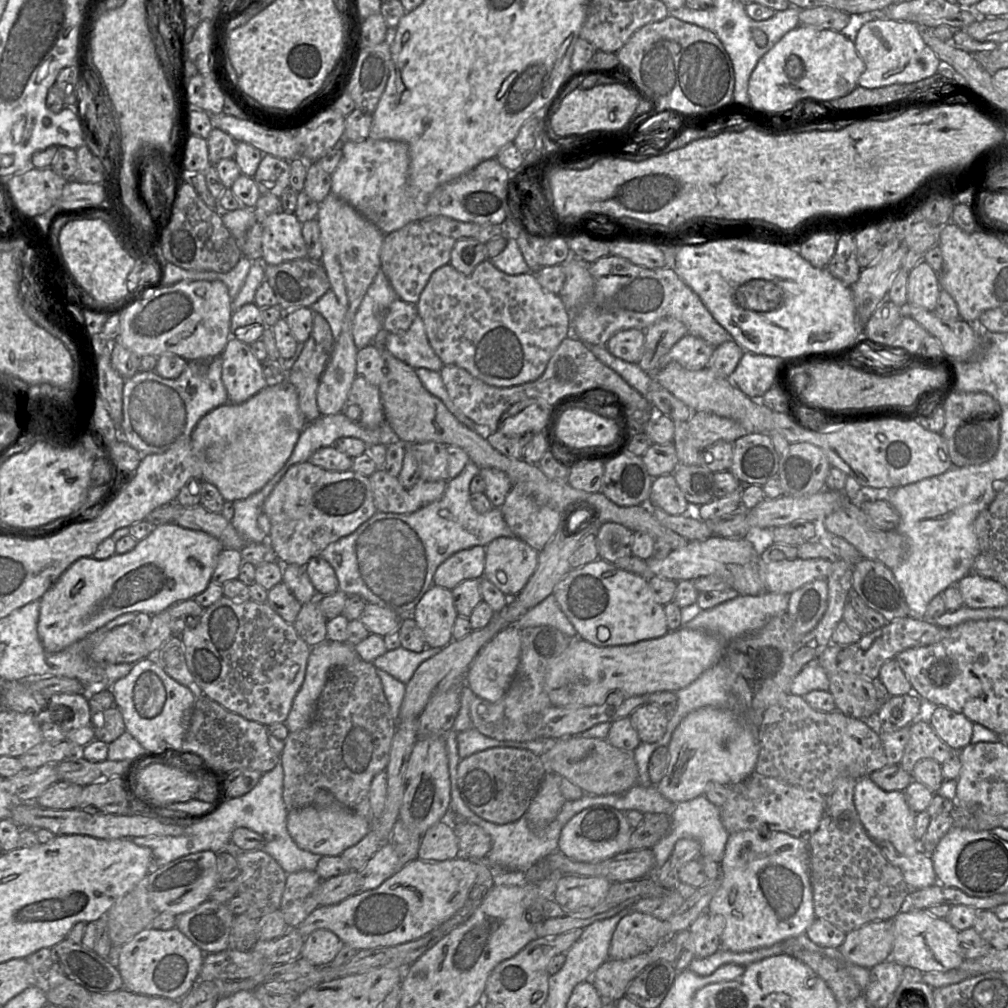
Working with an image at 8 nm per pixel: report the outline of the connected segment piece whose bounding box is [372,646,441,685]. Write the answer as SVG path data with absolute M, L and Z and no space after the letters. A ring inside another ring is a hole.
M402 646L385 652L372 663L377 669L387 672L403 684L407 684L419 665L436 655L441 649L426 647L421 652L414 652Z

